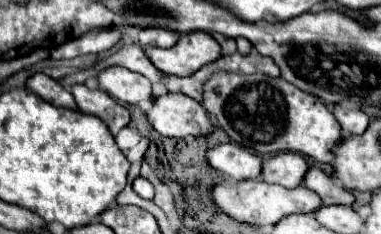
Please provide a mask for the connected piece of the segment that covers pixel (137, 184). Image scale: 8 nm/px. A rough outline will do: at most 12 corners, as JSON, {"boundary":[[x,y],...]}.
{"boundary":[[136,177],[132,189],[142,199],[154,197],[154,187],[148,179]]}

